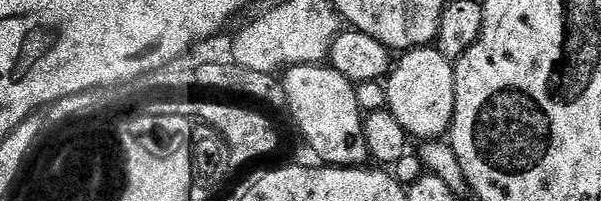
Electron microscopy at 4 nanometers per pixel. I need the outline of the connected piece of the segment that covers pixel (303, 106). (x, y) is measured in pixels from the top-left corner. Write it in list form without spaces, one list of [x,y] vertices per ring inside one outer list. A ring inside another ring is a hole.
[[[317,63],[288,67],[282,73],[281,79],[287,99],[286,111],[291,112],[300,134],[307,139],[308,146],[323,159],[320,161],[324,165],[336,168],[358,168],[371,160],[369,146],[365,146],[365,130],[363,129],[365,114],[357,106],[355,85],[349,78],[345,78],[345,74],[337,74],[337,70],[326,63]]]

